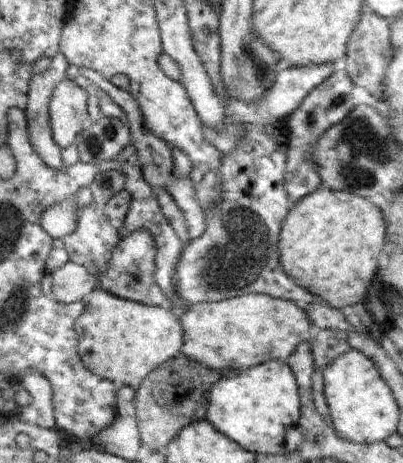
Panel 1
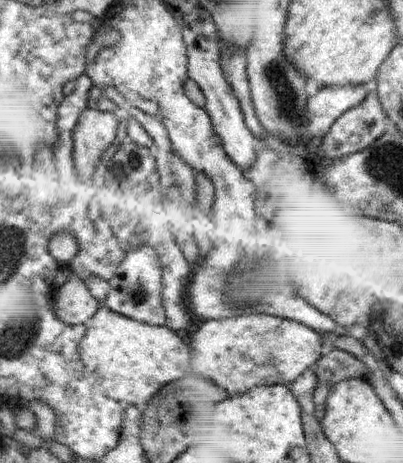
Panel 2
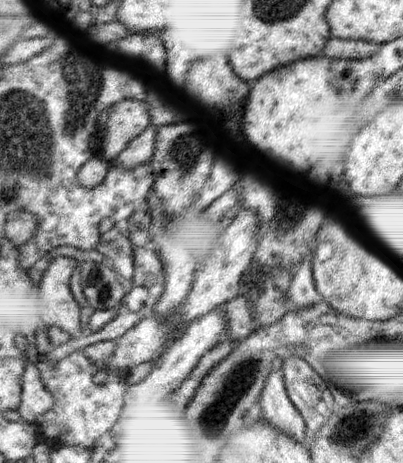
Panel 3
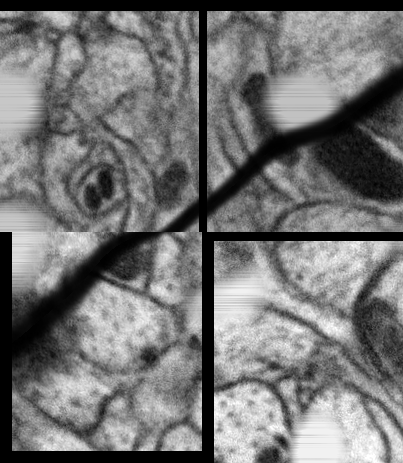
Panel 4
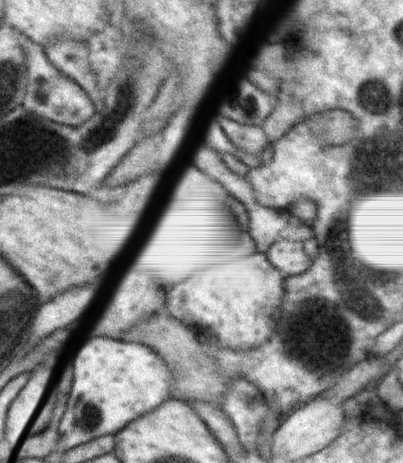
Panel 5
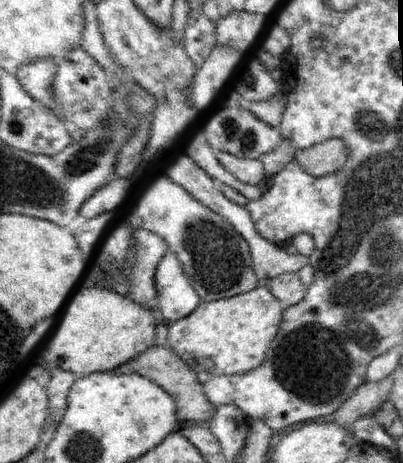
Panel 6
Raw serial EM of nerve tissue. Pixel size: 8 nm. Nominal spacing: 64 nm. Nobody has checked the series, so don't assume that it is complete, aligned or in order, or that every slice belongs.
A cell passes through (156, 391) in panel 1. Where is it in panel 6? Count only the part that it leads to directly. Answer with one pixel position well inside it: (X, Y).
(161, 365)

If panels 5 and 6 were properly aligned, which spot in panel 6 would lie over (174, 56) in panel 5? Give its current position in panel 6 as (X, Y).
(151, 86)

